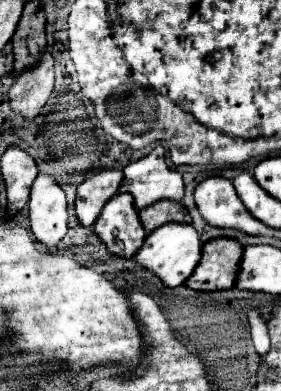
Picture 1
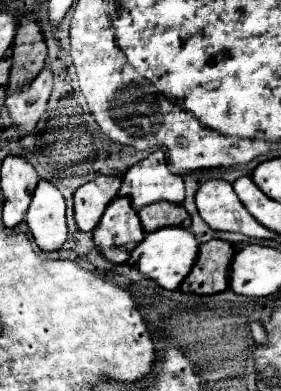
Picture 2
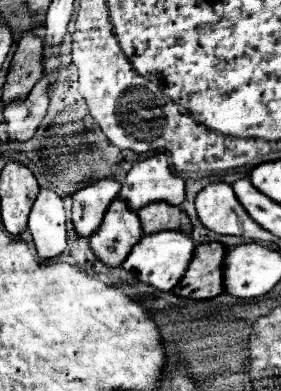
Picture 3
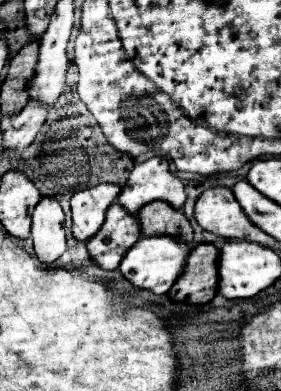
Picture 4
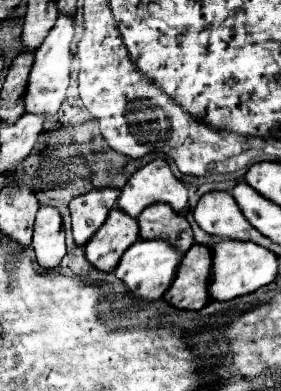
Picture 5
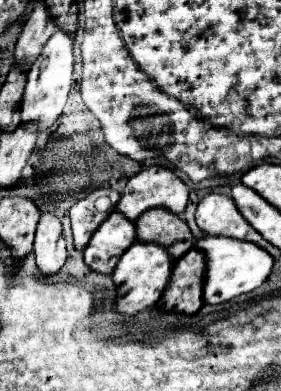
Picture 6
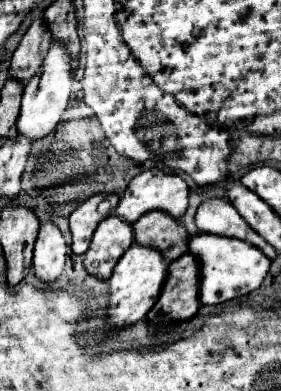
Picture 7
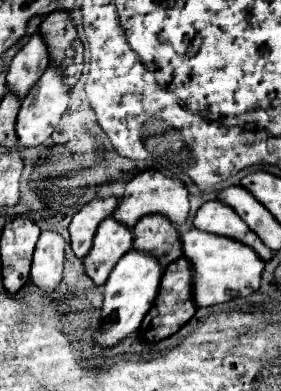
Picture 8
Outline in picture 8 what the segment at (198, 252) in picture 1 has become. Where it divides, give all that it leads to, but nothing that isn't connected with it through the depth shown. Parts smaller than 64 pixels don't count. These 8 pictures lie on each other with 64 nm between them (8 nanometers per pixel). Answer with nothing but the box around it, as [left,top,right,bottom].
[94,248,162,348]

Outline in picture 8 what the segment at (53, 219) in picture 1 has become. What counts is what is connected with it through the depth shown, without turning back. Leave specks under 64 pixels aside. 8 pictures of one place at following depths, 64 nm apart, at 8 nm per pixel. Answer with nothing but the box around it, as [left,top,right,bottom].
[30,230,66,292]

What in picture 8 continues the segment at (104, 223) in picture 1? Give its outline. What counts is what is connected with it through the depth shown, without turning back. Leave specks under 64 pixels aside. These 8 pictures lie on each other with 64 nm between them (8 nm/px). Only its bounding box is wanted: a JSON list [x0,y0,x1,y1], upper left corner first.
[84,216,132,284]

